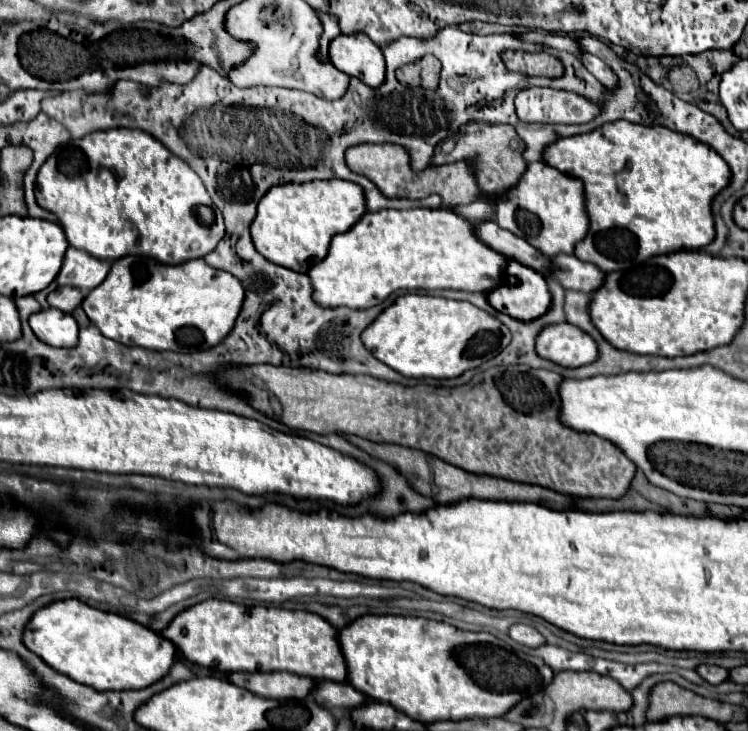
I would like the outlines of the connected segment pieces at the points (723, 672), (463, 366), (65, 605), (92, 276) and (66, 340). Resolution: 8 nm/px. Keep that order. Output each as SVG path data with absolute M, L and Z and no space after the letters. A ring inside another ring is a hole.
M699 665L697 673L711 685L719 685L729 679L729 671L725 667L717 667L717 665Z
M401 295L375 323L371 323L371 327L367 327L363 343L367 343L367 349L379 361L405 377L453 379L467 369L477 369L501 353L503 337L503 323L467 301L451 301L431 295ZM479 333L489 333L489 337L485 335L485 339L477 339Z
M79 599L55 601L39 609L25 627L23 643L59 673L101 691L153 685L169 673L179 657L177 647L161 633L129 617L93 609Z
M69 247L63 267L57 275L57 283L89 291L89 289L95 289L107 277L109 269L111 269L109 261L95 259L87 251Z
M53 307L31 315L29 325L39 339L53 347L75 347L79 341L79 325L75 317Z

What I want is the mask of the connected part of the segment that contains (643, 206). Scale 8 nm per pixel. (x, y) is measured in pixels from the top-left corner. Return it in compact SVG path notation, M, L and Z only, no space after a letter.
M615 121L585 135L559 139L547 147L545 163L585 183L591 229L589 235L575 247L575 257L595 263L605 273L633 267L633 263L639 265L651 255L707 247L715 239L711 203L717 193L731 181L729 165L709 145L697 141L691 135L671 131L663 125L645 127L633 125L629 121Z

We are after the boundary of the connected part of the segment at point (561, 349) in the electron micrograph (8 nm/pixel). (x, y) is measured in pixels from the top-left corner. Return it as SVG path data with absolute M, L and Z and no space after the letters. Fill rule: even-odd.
M571 323L545 327L537 337L537 353L563 367L589 365L599 359L595 339Z

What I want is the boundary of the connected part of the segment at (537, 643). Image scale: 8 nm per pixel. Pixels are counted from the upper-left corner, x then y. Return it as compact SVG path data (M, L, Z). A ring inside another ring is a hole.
M521 623L511 625L509 637L521 645L527 645L527 647L541 647L545 643L543 635L537 629L533 629L529 625L521 625Z

